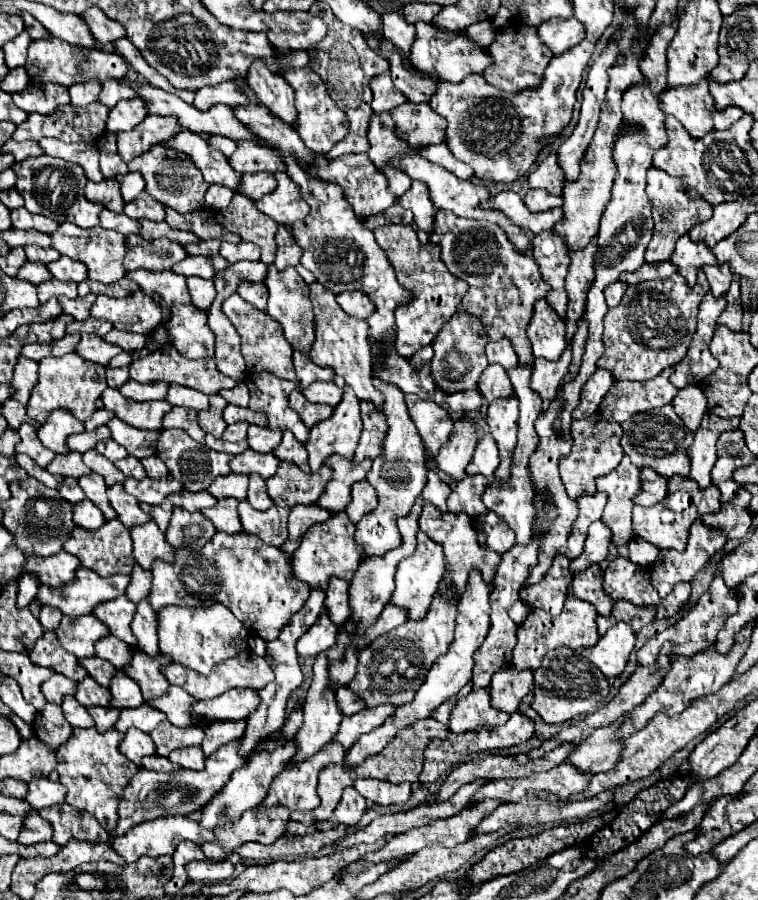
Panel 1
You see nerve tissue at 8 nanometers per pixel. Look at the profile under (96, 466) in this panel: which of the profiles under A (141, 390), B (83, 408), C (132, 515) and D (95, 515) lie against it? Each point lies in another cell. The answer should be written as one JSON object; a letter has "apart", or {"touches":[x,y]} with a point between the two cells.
{"A":"apart","B":"apart","C":{"touches":[115,484]},"D":"apart"}

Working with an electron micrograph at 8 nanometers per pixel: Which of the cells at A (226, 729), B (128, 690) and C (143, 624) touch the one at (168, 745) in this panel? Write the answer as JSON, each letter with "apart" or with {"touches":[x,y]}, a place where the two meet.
{"A":{"touches":[204,736]},"B":"apart","C":"apart"}

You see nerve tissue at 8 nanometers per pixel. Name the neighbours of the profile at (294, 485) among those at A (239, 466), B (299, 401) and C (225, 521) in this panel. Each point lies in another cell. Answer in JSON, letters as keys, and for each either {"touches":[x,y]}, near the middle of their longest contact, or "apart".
{"A":{"touches":[275,472]},"B":"apart","C":"apart"}

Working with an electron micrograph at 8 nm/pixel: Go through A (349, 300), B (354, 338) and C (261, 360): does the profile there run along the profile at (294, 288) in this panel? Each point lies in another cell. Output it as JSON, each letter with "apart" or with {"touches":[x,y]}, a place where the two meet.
{"A":"apart","B":{"touches":[313,318]},"C":{"touches":[281,329]}}

